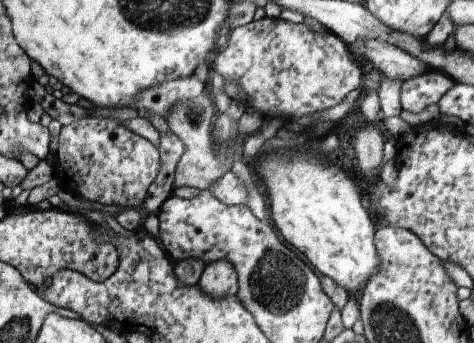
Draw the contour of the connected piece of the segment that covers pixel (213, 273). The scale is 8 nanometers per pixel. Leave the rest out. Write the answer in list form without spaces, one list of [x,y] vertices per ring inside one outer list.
[[[228,259],[208,263],[198,285],[211,297],[236,295],[239,289],[237,268]]]

